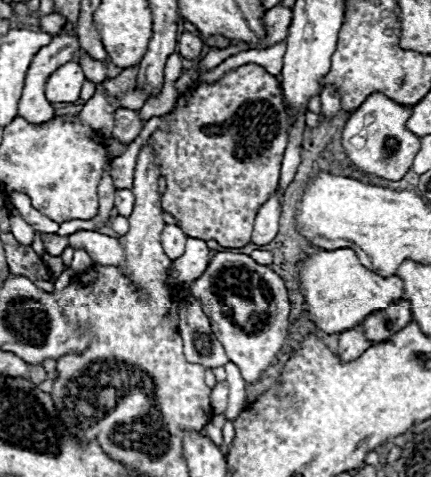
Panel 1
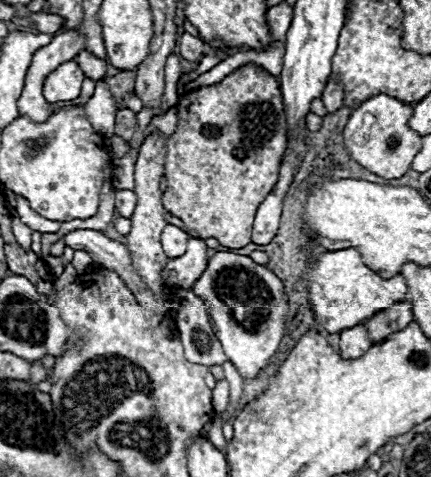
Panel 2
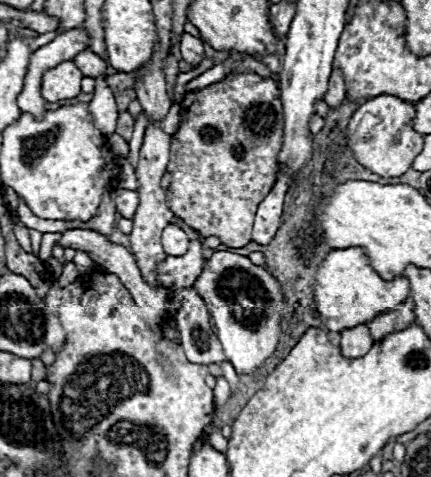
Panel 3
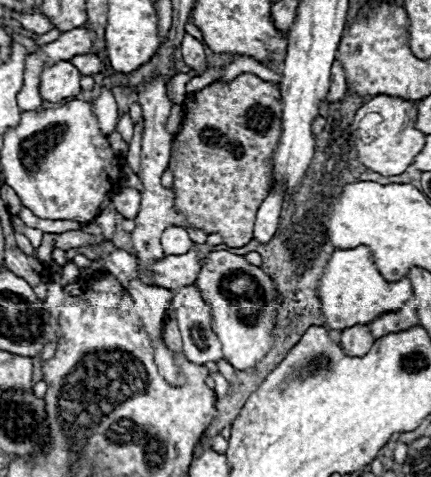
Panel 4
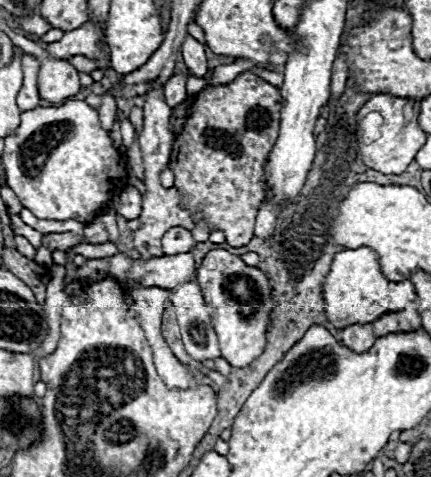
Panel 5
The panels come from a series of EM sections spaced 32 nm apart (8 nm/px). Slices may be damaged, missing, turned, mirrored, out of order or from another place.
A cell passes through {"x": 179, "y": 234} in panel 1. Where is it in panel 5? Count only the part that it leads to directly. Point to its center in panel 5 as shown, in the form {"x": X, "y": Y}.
{"x": 178, "y": 240}

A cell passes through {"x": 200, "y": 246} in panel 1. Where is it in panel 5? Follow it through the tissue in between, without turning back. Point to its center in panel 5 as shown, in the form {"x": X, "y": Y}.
{"x": 172, "y": 272}

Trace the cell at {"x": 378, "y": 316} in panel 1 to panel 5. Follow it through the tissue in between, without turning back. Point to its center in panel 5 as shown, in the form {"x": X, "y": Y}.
{"x": 405, "y": 320}

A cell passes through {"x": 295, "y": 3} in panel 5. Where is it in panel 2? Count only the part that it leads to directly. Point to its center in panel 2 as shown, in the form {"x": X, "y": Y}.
{"x": 279, "y": 19}

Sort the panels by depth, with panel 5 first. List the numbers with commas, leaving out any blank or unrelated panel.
5, 4, 3, 2, 1

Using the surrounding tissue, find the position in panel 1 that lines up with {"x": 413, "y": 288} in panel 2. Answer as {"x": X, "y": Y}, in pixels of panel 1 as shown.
{"x": 413, "y": 288}

